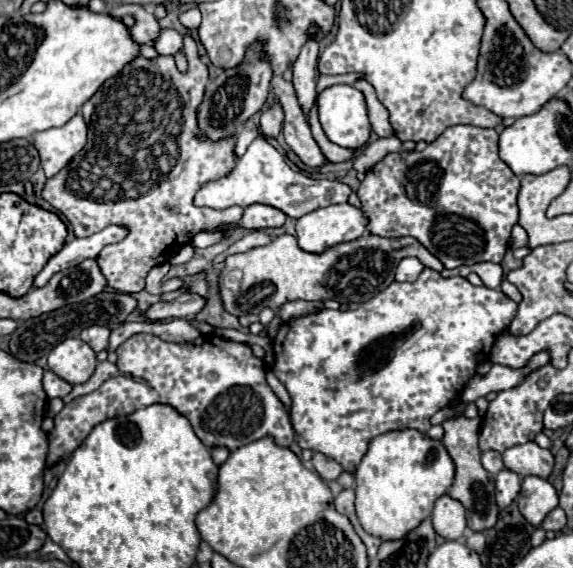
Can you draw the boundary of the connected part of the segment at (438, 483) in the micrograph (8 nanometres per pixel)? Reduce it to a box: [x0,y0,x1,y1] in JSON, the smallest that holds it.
[356,429,454,539]

